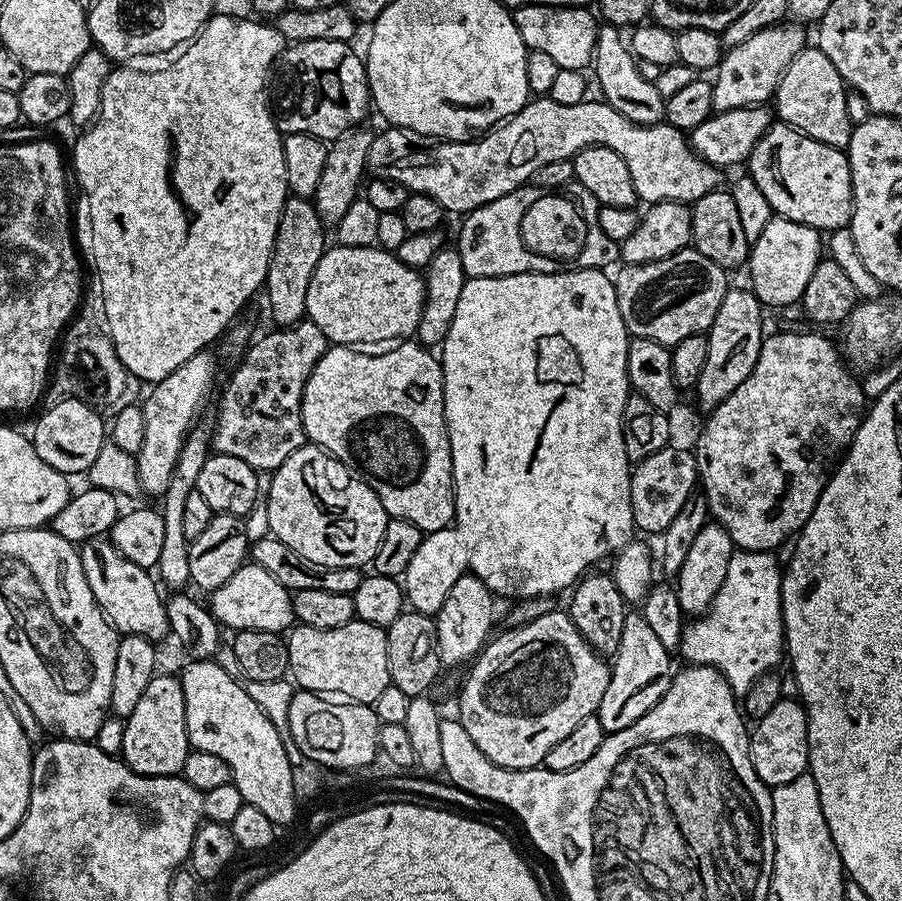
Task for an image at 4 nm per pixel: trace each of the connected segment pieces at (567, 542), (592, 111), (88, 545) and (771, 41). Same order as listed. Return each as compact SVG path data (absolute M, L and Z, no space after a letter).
M583 268L583 269L582 269L582 270L578 270L578 271L577 271L577 272L523 272L523 273L522 273L522 274L510 274L510 275L509 275L509 276L495 276L495 277L494 277L494 278L468 278L468 279L465 279L465 281L464 281L464 285L463 285L463 286L462 286L462 298L458 298L458 310L457 310L457 311L456 311L456 312L455 312L455 314L454 314L454 322L450 322L450 334L446 334L446 338L445 338L445 339L444 339L444 342L443 342L443 345L442 345L442 351L444 351L444 353L443 353L443 352L442 352L442 351L441 351L441 352L440 352L440 353L439 353L439 356L438 356L438 359L439 359L439 361L440 361L440 367L441 367L441 368L443 368L443 370L444 370L444 417L445 417L445 418L446 418L446 422L447 422L447 423L448 423L448 437L449 437L449 438L450 438L450 450L451 450L451 451L452 451L452 487L453 487L453 488L455 488L455 490L456 490L456 519L455 519L455 521L454 521L454 529L455 529L455 528L456 528L456 540L440 540L440 539L444 539L444 538L436 538L436 539L433 539L433 540L436 540L436 541L434 541L434 542L433 542L433 544L431 544L431 542L425 542L425 543L422 543L422 544L420 544L420 545L419 545L419 546L418 546L418 551L416 551L416 553L415 553L415 554L414 554L414 558L413 558L413 559L412 559L412 566L411 566L411 567L410 567L410 568L408 568L408 569L406 569L406 570L405 570L405 571L404 571L404 574L403 574L403 577L402 577L402 588L403 588L403 591L404 591L404 592L405 592L405 593L406 593L406 600L407 600L407 603L408 603L408 600L409 600L409 602L410 602L410 603L412 603L412 604L409 604L409 605L411 605L411 607L412 607L412 608L413 608L413 609L415 609L415 611L417 611L417 612L427 612L427 613L429 613L429 614L436 614L436 613L437 613L437 612L438 612L438 610L439 610L439 608L440 608L440 607L441 607L441 606L442 606L442 604L443 604L443 599L444 599L444 598L446 598L446 594L448 594L448 593L449 593L449 592L450 592L450 588L451 588L451 587L452 587L452 586L454 586L454 582L456 582L456 581L457 581L457 580L458 580L458 578L462 578L462 576L463 576L463 575L464 575L464 573L467 573L467 572L469 572L469 573L472 573L472 574L474 574L474 575L476 575L476 576L477 576L477 577L478 577L478 578L480 578L480 579L481 579L481 580L482 580L482 582L484 582L484 583L485 583L485 586L486 586L486 587L488 587L488 588L489 588L489 590L490 590L490 591L491 591L491 592L492 592L492 593L493 593L493 594L495 594L495 595L496 595L496 596L497 596L497 597L500 597L500 598L501 598L501 596L513 596L513 598L514 598L514 599L513 599L513 601L516 601L516 602L519 602L519 601L521 601L521 600L531 600L531 599L533 599L533 598L552 598L552 597L555 597L555 595L554 595L554 594L555 594L555 592L560 592L560 591L562 591L562 590L563 590L563 588L565 588L565 590L568 590L568 589L571 589L571 588L572 588L572 587L573 587L573 585L575 585L575 584L576 584L576 583L577 583L577 581L579 581L579 580L580 580L580 579L581 579L581 577L583 577L583 576L584 576L584 575L585 575L585 573L587 573L587 572L588 572L588 571L589 571L589 569L591 569L591 568L592 568L592 567L593 567L593 566L596 566L596 565L592 565L592 566L591 566L591 564L596 564L596 563L598 563L598 562L599 562L599 560L604 560L604 559L606 559L606 558L607 558L607 556L608 556L608 555L610 555L610 554L611 554L611 552L616 552L616 551L618 551L618 550L619 550L619 548L624 548L624 547L626 547L626 546L627 546L627 544L628 544L628 543L630 543L630 542L631 542L631 540L632 540L632 532L633 532L633 533L634 533L634 525L633 525L633 522L632 522L632 499L631 499L631 498L630 498L630 486L631 486L631 485L632 485L632 470L633 470L633 465L632 465L632 464L631 464L631 463L630 463L630 461L629 461L629 459L628 459L628 451L627 451L627 450L626 450L626 442L625 442L625 441L624 441L624 435L623 435L623 434L622 434L622 417L623 417L623 416L624 416L624 407L625 407L625 406L626 406L626 402L627 402L627 401L628 401L628 397L629 397L629 395L630 395L630 385L629 385L629 383L628 383L628 370L627 370L627 368L626 368L626 356L627 356L627 354L628 354L628 341L629 341L629 339L630 339L630 337L629 337L629 334L628 334L628 328L627 328L627 327L626 327L626 325L624 325L624 323L623 323L623 322L622 322L622 314L621 314L621 313L620 313L620 311L619 311L619 310L618 310L618 298L617 298L617 297L616 297L616 285L615 285L615 283L614 283L614 280L613 280L613 277L612 277L612 276L611 276L611 275L609 275L609 276L608 276L608 275L609 275L609 273L608 273L608 272L607 272L607 271L604 271L604 270L601 270L601 269L599 269L599 268Z
M532 98L522 110L518 110L518 114L509 116L479 138L467 140L434 140L431 136L423 136L414 130L395 126L385 129L385 132L377 131L372 137L367 171L372 176L394 178L394 182L402 182L409 193L417 192L434 198L434 202L438 202L448 214L467 214L486 202L494 202L494 198L502 198L502 194L510 194L516 188L525 187L542 166L549 162L571 160L583 148L590 146L606 146L614 150L614 154L622 158L622 162L626 162L626 170L630 170L630 178L634 181L637 201L645 205L673 200L691 206L698 198L702 198L702 194L710 194L721 187L721 169L715 168L694 151L684 130L667 122L639 125L600 98L583 98L572 106L562 106L549 98Z
M108 538L86 540L79 545L78 551L86 582L90 582L90 590L104 612L104 617L112 623L120 636L141 636L160 642L163 636L169 635L168 606L165 597L160 597L161 589L149 569L134 566L130 558L118 554Z
M781 22L766 30L758 30L742 46L727 49L714 69L716 78L711 81L713 90L713 113L745 108L748 104L767 105L776 95L776 87L783 72L795 56L806 47L804 32L799 23Z

